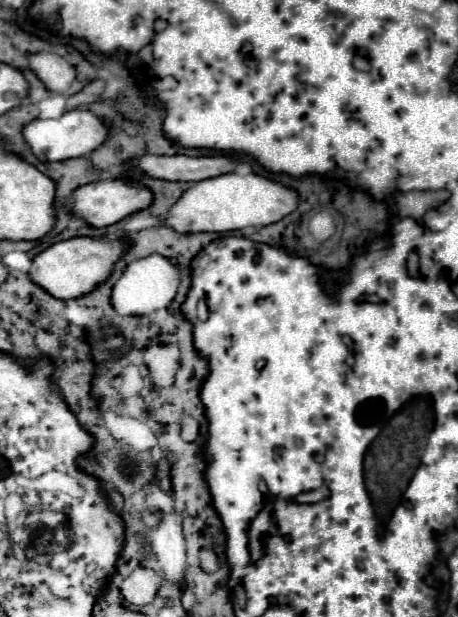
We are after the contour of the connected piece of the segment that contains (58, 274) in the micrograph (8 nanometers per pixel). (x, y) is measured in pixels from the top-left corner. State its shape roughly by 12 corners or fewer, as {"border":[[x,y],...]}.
{"border":[[71,238],[33,258],[27,276],[73,300],[109,278],[127,242]]}

